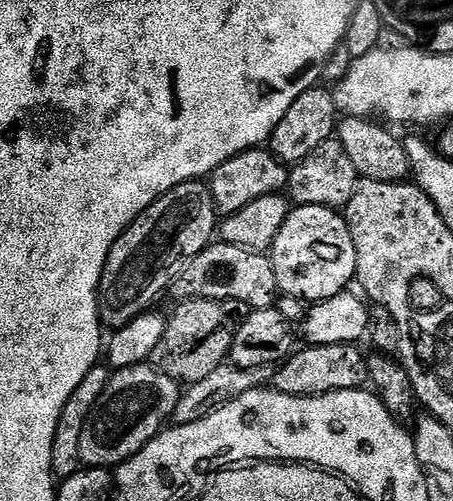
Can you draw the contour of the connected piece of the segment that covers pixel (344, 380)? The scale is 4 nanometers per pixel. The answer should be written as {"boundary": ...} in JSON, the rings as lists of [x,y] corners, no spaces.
{"boundary":[[[343,343],[342,345],[308,345],[305,351],[297,350],[288,356],[283,364],[275,368],[270,380],[271,386],[294,397],[314,397],[335,391],[355,391],[368,383],[368,360],[359,346]]]}

